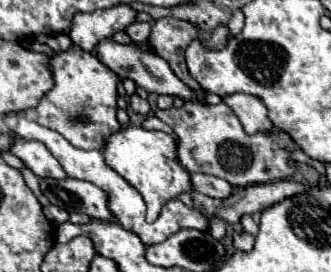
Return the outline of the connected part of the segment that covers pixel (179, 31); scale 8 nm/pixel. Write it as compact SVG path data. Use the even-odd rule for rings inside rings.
M165 17L157 19L151 27L151 35L147 39L151 51L163 57L173 73L183 79L185 69L185 49L187 45L199 37L199 29L187 21Z

